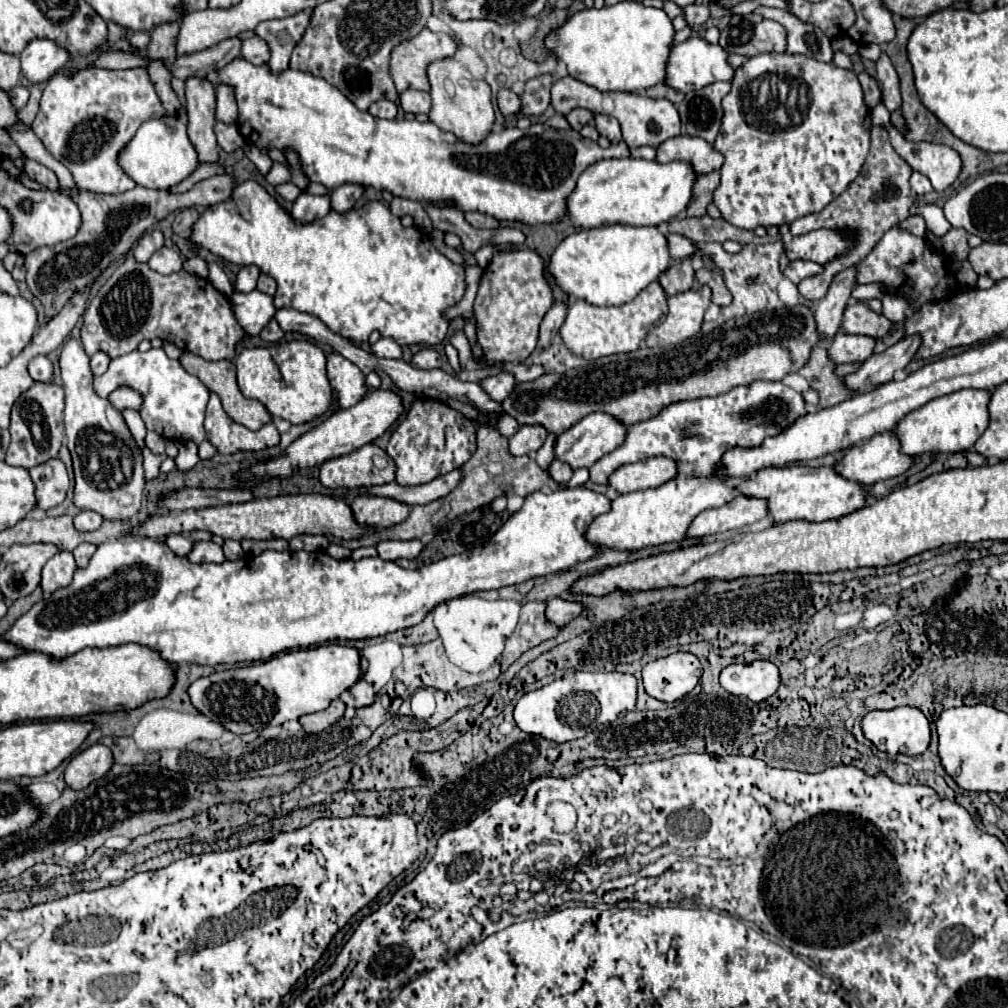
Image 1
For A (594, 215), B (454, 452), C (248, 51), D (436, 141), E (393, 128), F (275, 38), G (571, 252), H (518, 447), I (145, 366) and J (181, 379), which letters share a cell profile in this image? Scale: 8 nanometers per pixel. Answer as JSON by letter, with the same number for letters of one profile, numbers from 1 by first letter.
{"A":1,"B":2,"C":3,"D":4,"E":4,"F":5,"G":6,"H":7,"I":8,"J":8}

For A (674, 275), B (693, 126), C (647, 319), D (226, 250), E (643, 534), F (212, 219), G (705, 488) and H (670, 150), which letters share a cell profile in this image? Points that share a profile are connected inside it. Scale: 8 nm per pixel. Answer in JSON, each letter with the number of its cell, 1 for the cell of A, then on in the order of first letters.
{"A":1,"B":2,"C":3,"D":4,"E":5,"F":4,"G":5,"H":6}

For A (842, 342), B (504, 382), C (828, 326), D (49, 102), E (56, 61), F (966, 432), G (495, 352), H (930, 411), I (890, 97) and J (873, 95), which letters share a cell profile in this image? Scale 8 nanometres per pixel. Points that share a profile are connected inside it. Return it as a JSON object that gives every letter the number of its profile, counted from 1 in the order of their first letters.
{"A":1,"B":2,"C":3,"D":4,"E":5,"F":6,"G":7,"H":6,"I":8,"J":9}

